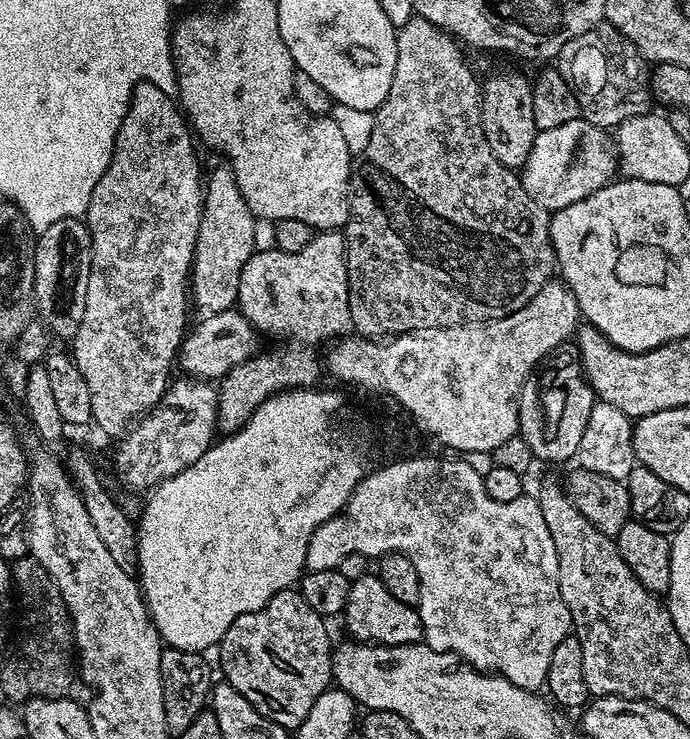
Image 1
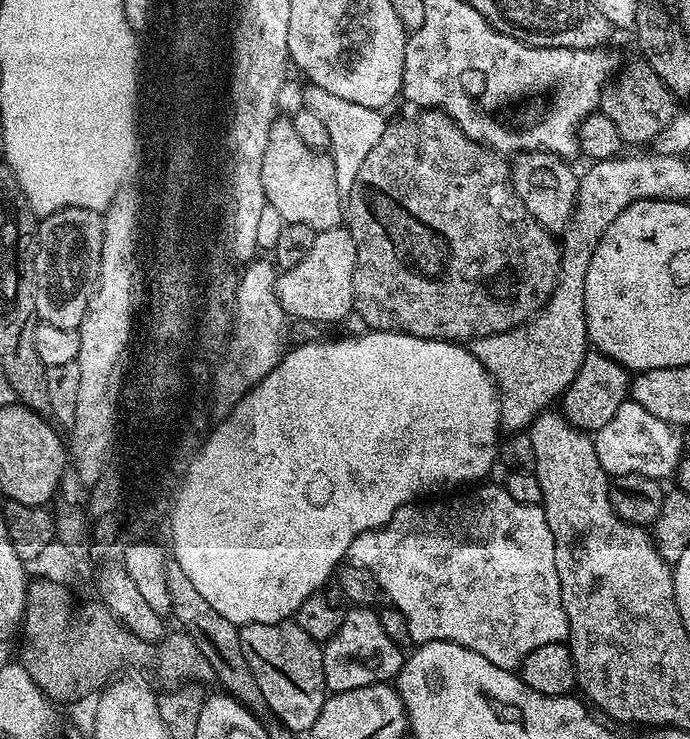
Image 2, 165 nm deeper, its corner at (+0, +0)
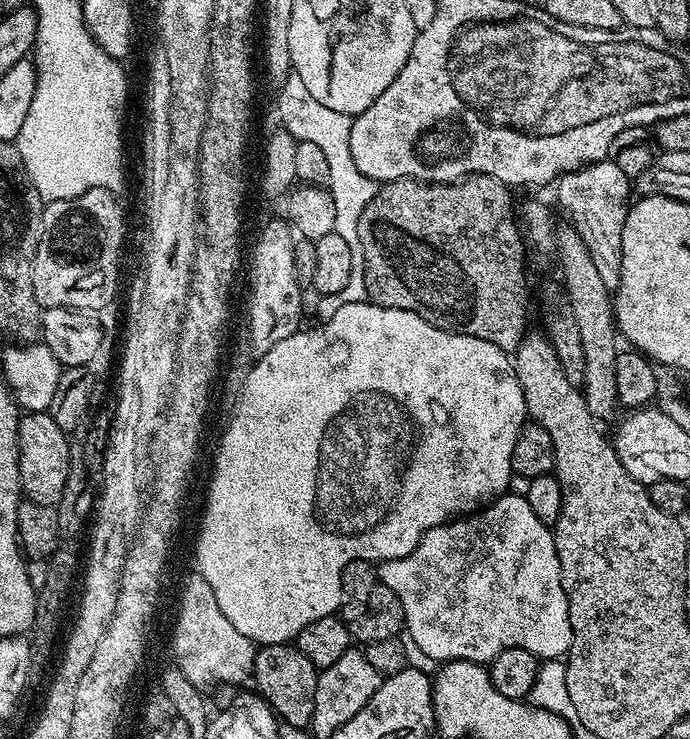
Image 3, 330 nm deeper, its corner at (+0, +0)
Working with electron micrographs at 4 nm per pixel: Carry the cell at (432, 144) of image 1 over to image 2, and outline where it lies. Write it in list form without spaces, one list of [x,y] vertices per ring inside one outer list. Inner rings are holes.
[[[420,110],[413,120],[396,120],[387,125],[382,138],[366,157],[351,189],[346,192],[346,227],[352,233],[356,247],[354,266],[354,298],[352,306],[355,315],[365,320],[372,330],[408,332],[427,340],[451,340],[468,342],[477,336],[502,334],[525,323],[543,308],[556,289],[560,273],[560,245],[557,237],[547,232],[539,222],[522,206],[522,198],[512,185],[512,173],[507,159],[499,152],[493,152],[487,144],[471,140],[443,110]]]

